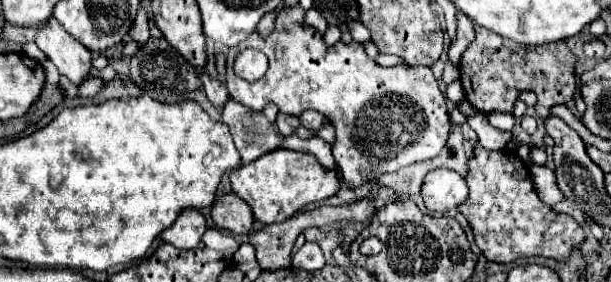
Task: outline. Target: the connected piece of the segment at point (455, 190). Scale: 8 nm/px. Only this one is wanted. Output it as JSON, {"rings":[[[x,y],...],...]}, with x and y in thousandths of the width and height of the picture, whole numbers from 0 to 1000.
{"rings":[[[715,599],[699,613],[689,699],[705,755],[732,755],[748,741],[768,691],[761,635],[738,599]]]}

